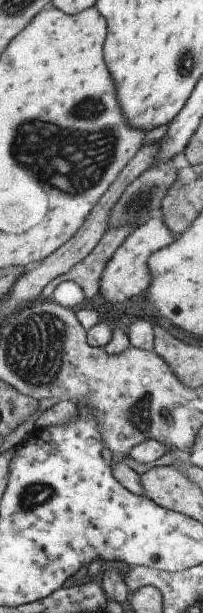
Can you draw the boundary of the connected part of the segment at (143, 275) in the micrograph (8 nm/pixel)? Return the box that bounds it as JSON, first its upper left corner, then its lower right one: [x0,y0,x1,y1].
[98,216,174,303]

